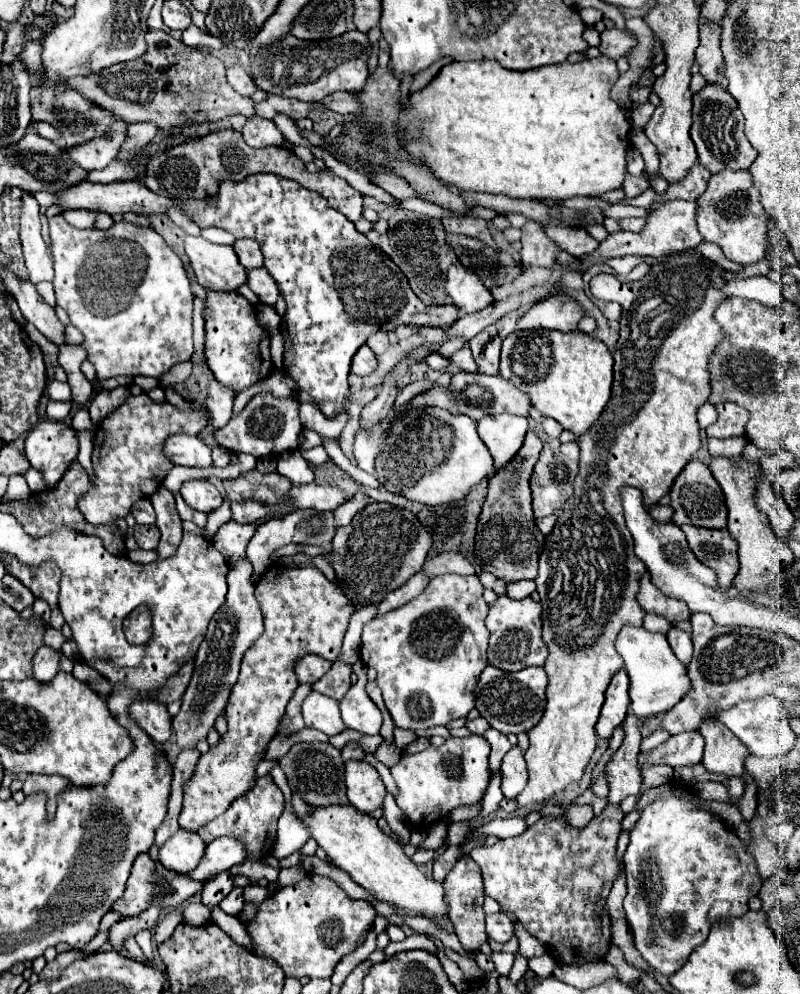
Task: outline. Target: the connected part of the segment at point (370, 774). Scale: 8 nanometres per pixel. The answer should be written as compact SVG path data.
M366 760L346 762L346 788L350 804L364 814L382 808L382 802L386 798L386 788L376 768Z

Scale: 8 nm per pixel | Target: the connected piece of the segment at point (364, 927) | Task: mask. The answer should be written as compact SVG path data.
M306 874L306 878L294 886L286 886L274 894L270 894L262 904L256 920L246 922L246 930L252 938L254 952L264 958L276 960L288 978L330 978L334 966L342 956L354 952L364 940L366 932L376 918L376 910L366 900L350 900L340 886L336 886L330 878L318 874Z

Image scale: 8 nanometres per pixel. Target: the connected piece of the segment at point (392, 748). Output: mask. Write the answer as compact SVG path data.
M382 742L382 746L374 752L374 758L376 758L378 762L382 762L384 766L392 768L392 766L400 760L400 750L396 748L396 744L394 744L394 742L390 742L390 744Z

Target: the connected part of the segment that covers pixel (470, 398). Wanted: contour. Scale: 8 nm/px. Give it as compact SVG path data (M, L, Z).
M458 372L452 376L452 382L448 388L442 386L432 386L428 394L420 394L410 402L412 408L420 406L440 406L452 414L466 414L472 420L480 420L482 416L490 414L518 414L518 416L528 416L528 410L532 408L530 398L526 392L520 392L510 380L504 380L502 376L486 376L486 374L470 374L470 372Z

